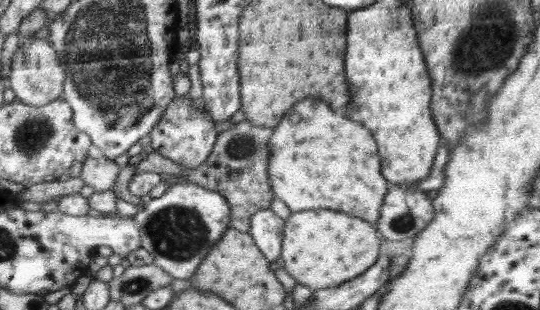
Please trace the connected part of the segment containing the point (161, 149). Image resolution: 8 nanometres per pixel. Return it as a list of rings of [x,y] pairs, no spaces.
[[[187,93],[173,100],[168,110],[165,110],[161,122],[153,127],[149,138],[151,138],[150,146],[153,147],[155,153],[179,164],[182,174],[190,174],[194,168],[199,168],[200,165],[206,163],[208,157],[212,155],[219,136],[215,131],[215,121],[207,118],[205,111],[195,108],[191,95]]]

